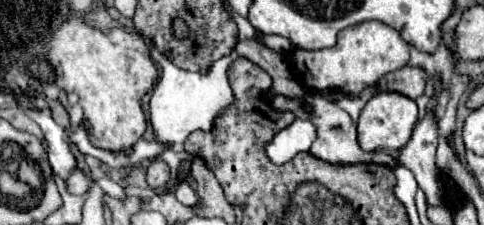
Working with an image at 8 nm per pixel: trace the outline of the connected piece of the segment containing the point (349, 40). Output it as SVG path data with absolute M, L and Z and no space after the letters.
M362 22L358 26L350 26L340 32L338 44L324 50L302 50L296 48L288 60L292 62L292 70L298 74L298 80L310 90L332 90L338 88L348 94L360 94L364 88L372 86L376 80L386 76L388 72L400 70L408 64L410 46L400 38L400 34L382 24L382 22Z

